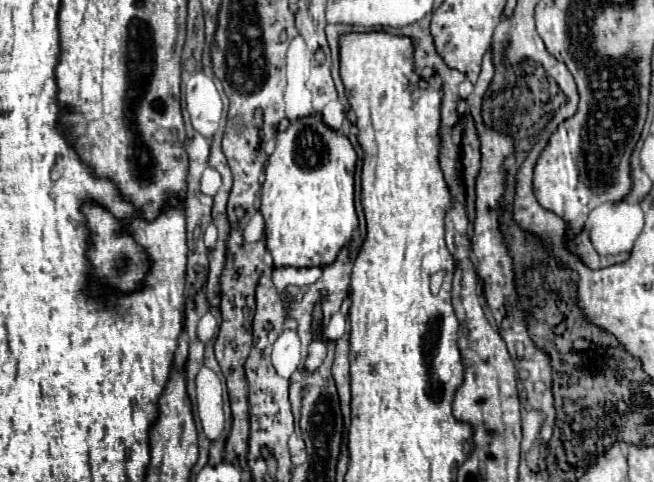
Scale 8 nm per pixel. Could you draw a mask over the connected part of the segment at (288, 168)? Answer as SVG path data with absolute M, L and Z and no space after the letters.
M322 114L294 120L286 130L276 134L276 148L266 162L266 180L262 184L260 214L266 222L266 248L274 258L274 266L326 266L332 264L338 250L350 240L358 226L354 210L354 168L356 152L350 140L328 128Z

